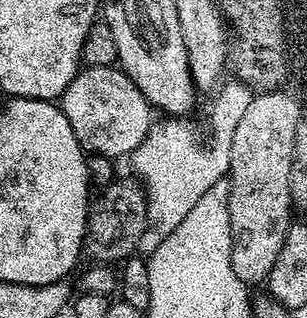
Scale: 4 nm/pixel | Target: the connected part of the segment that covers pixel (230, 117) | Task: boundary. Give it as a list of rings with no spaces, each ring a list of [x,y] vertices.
[[[224,82],[221,87],[227,103],[221,104],[211,115],[212,139],[207,148],[199,144],[193,132],[187,131],[183,121],[163,117],[160,123],[159,120],[152,122],[149,133],[145,133],[145,141],[141,141],[141,145],[131,152],[129,162],[147,195],[147,224],[139,242],[140,256],[150,257],[157,245],[161,245],[161,241],[165,241],[165,237],[169,237],[169,233],[181,225],[181,220],[188,215],[189,209],[193,209],[193,205],[197,205],[198,199],[211,186],[217,185],[217,181],[228,178],[231,131],[237,129],[237,121],[241,121],[253,98],[253,91],[246,84],[230,82]]]

